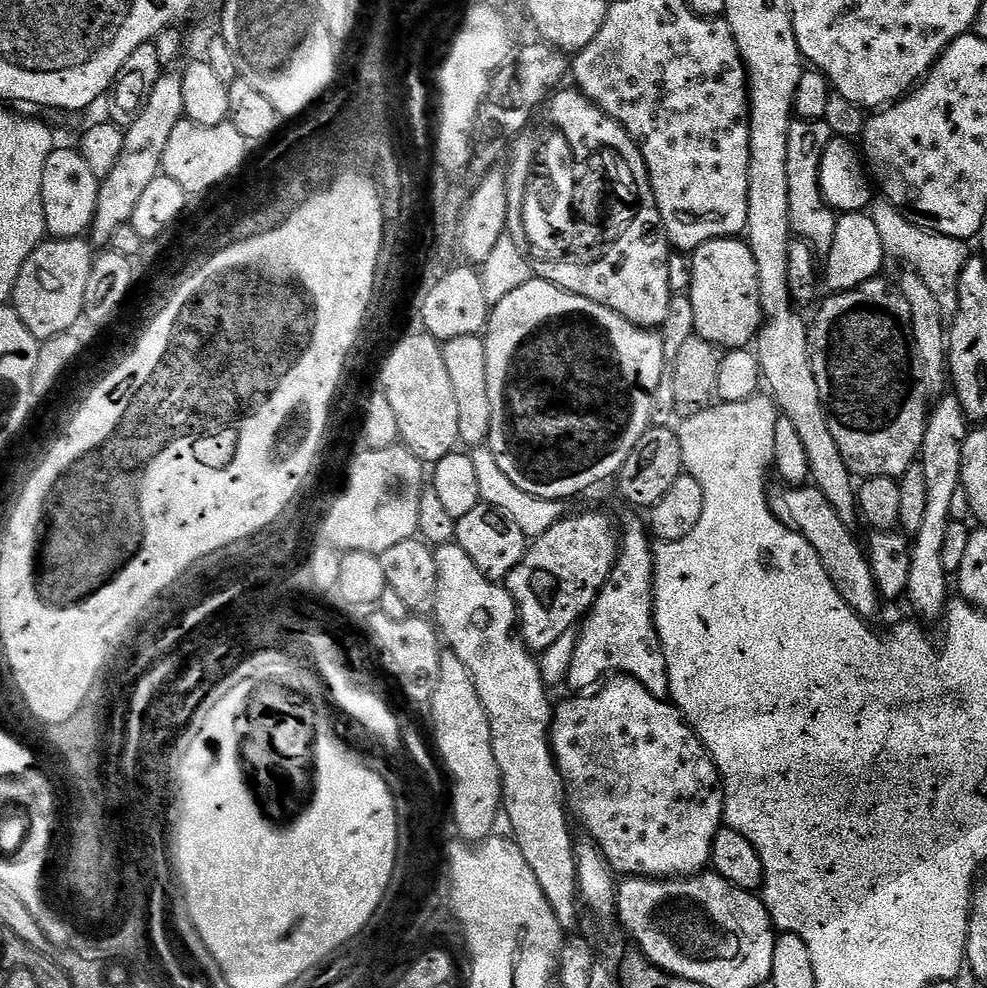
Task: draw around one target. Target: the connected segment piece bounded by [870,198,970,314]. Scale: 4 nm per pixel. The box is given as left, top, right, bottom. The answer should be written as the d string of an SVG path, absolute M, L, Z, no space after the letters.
M873 199L870 215L874 226L878 226L878 234L882 238L882 246L889 257L901 260L911 271L916 272L926 282L934 298L940 303L940 311L951 314L956 310L956 291L958 278L962 274L962 266L966 266L970 255L969 245L958 238L943 236L937 232L929 232L912 220L906 219L889 200Z

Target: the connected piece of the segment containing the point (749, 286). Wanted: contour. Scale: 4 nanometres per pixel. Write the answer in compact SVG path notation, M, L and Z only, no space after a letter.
M740 238L711 240L690 256L692 283L686 292L694 306L695 335L722 350L749 347L757 339L762 323L758 266L747 243Z

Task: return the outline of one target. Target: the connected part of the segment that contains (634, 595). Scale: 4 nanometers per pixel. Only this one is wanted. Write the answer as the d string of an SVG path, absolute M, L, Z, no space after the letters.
M628 520L624 528L622 524L619 541L620 551L616 553L612 576L607 586L600 591L592 611L579 629L580 641L577 642L576 649L572 652L572 661L568 664L568 684L576 688L572 690L592 690L605 678L623 674L646 686L650 694L664 698L669 695L668 671L660 636L656 632L656 613L652 598L654 544L645 521L643 524L640 520Z

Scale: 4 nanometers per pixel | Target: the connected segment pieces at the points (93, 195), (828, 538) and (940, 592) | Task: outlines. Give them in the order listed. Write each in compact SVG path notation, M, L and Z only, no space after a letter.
M53 147L50 158L46 158L46 170L42 170L42 206L49 237L74 240L91 229L98 206L100 181L101 177L90 170L86 158L75 147Z
M788 486L780 496L780 508L775 509L776 517L786 527L797 532L810 546L814 546L814 554L822 562L826 574L830 574L830 582L834 582L834 590L842 594L846 606L854 610L865 622L871 621L871 616L880 612L882 597L880 589L876 587L876 579L868 561L867 551L856 541L853 529L842 518L838 518L838 510L830 506L826 494L815 486Z
M945 394L931 405L918 457L922 474L926 474L926 515L918 534L911 541L912 565L906 593L906 601L908 600L909 606L921 616L921 621L938 619L948 604L950 574L942 566L942 545L946 538L946 530L954 522L950 506L954 490L960 488L962 442L966 442L966 434L969 431L970 421L956 395Z

